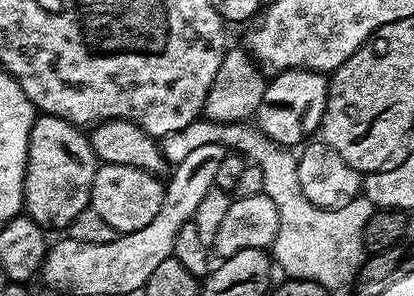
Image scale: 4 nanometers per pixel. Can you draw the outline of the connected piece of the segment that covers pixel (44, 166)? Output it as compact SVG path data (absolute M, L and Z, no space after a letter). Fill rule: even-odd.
M35 116L28 139L26 174L22 188L25 212L47 231L66 231L90 204L92 179L100 162L94 156L89 136L62 117Z

